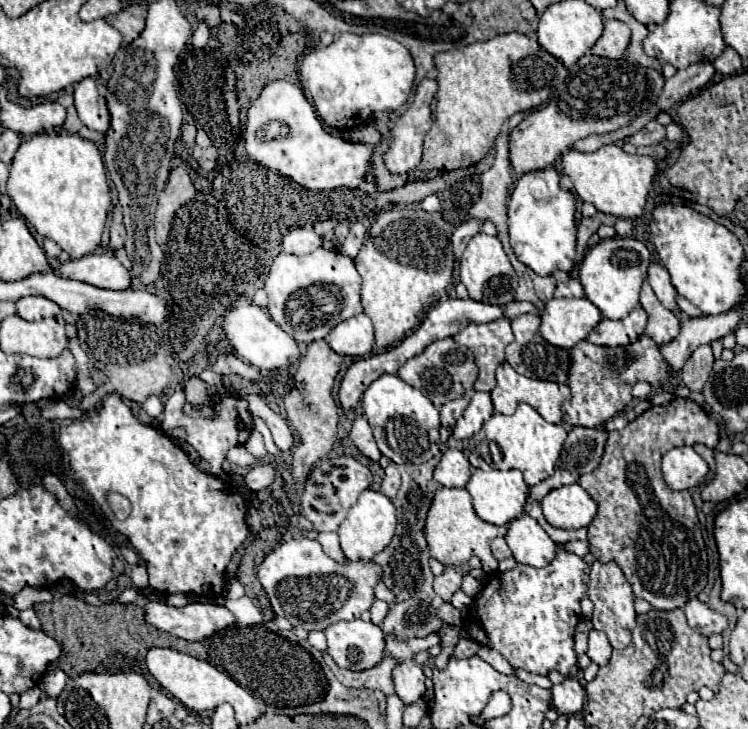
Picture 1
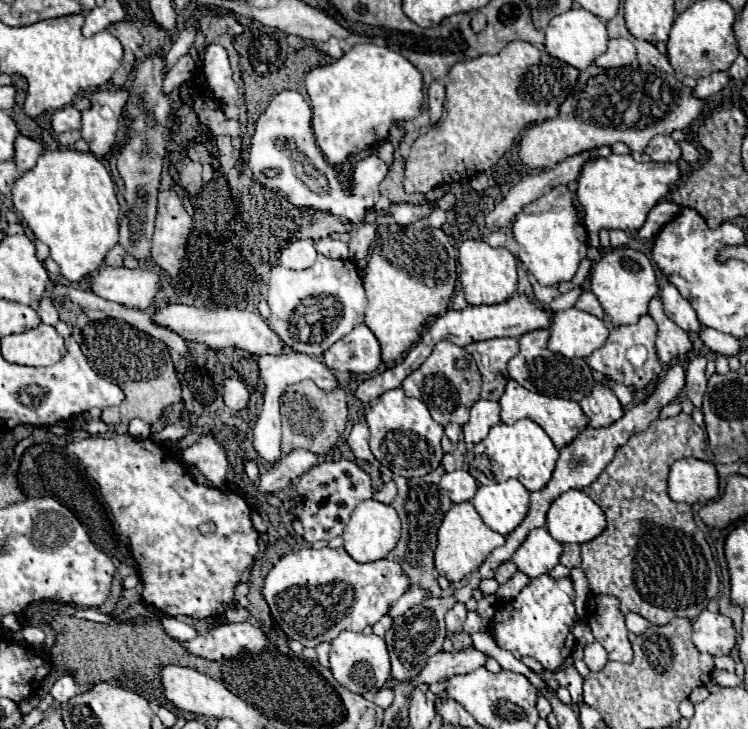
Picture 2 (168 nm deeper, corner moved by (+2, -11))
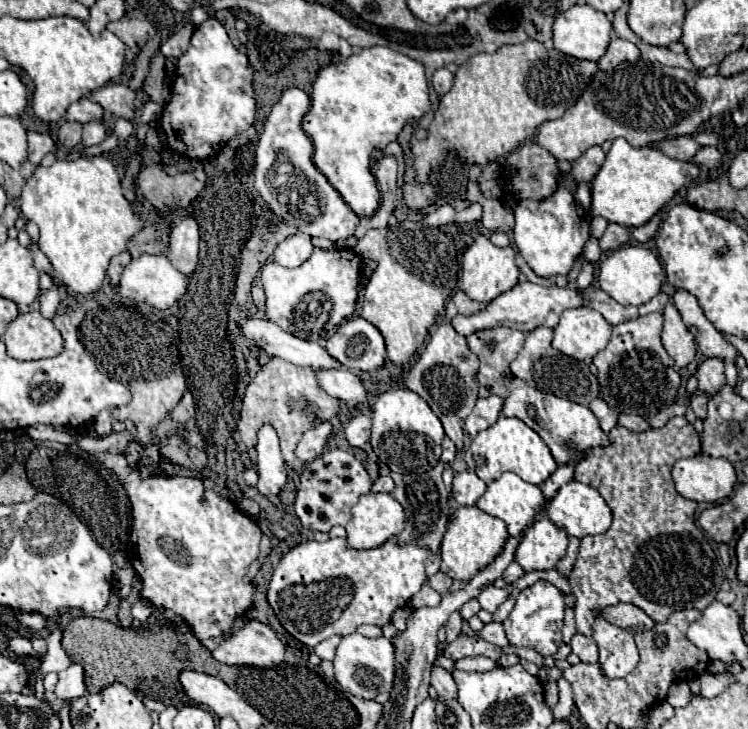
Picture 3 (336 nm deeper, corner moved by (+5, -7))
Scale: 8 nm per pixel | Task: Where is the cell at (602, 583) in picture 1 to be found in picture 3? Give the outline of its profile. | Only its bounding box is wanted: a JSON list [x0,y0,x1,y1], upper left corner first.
[592,618,638,678]

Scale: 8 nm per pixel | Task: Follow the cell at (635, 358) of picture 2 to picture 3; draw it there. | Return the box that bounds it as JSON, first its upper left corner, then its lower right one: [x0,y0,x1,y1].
[594,312,680,418]

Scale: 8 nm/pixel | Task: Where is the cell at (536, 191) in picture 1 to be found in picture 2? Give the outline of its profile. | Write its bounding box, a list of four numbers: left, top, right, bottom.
[513,186,587,286]

